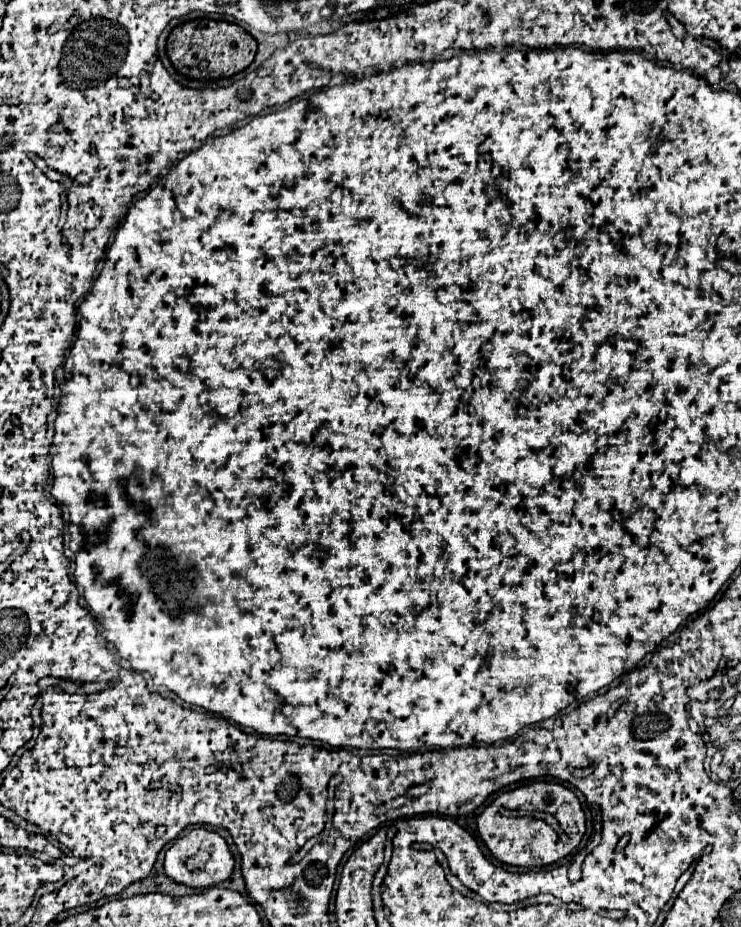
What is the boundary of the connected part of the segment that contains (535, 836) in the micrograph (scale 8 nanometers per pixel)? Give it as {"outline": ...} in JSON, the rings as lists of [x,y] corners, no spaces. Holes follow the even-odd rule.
{"outline":[[[532,781],[498,795],[478,815],[476,825],[482,841],[500,863],[516,867],[546,867],[578,847],[586,831],[586,817],[578,797],[568,787],[554,781]],[[536,811],[546,815],[532,815]]]}

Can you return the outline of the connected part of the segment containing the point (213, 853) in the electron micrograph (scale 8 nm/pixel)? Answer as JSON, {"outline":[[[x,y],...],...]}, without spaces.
{"outline":[[[202,827],[192,829],[184,837],[176,839],[174,845],[166,851],[166,859],[164,859],[164,873],[172,881],[188,885],[188,887],[210,887],[220,881],[226,881],[232,869],[234,869],[234,859],[226,841],[218,833],[202,829]]]}

